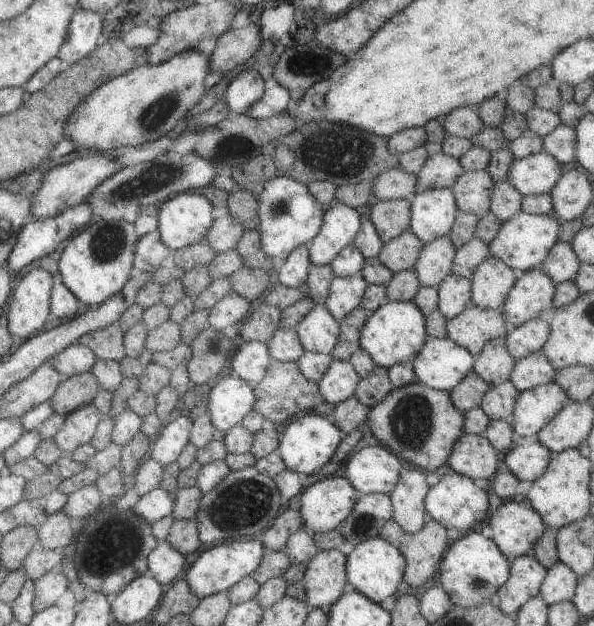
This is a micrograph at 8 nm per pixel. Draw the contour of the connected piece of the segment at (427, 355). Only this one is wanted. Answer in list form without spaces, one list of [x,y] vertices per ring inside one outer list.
[[[427,338],[411,362],[415,381],[448,392],[472,371],[474,355],[449,338]]]

